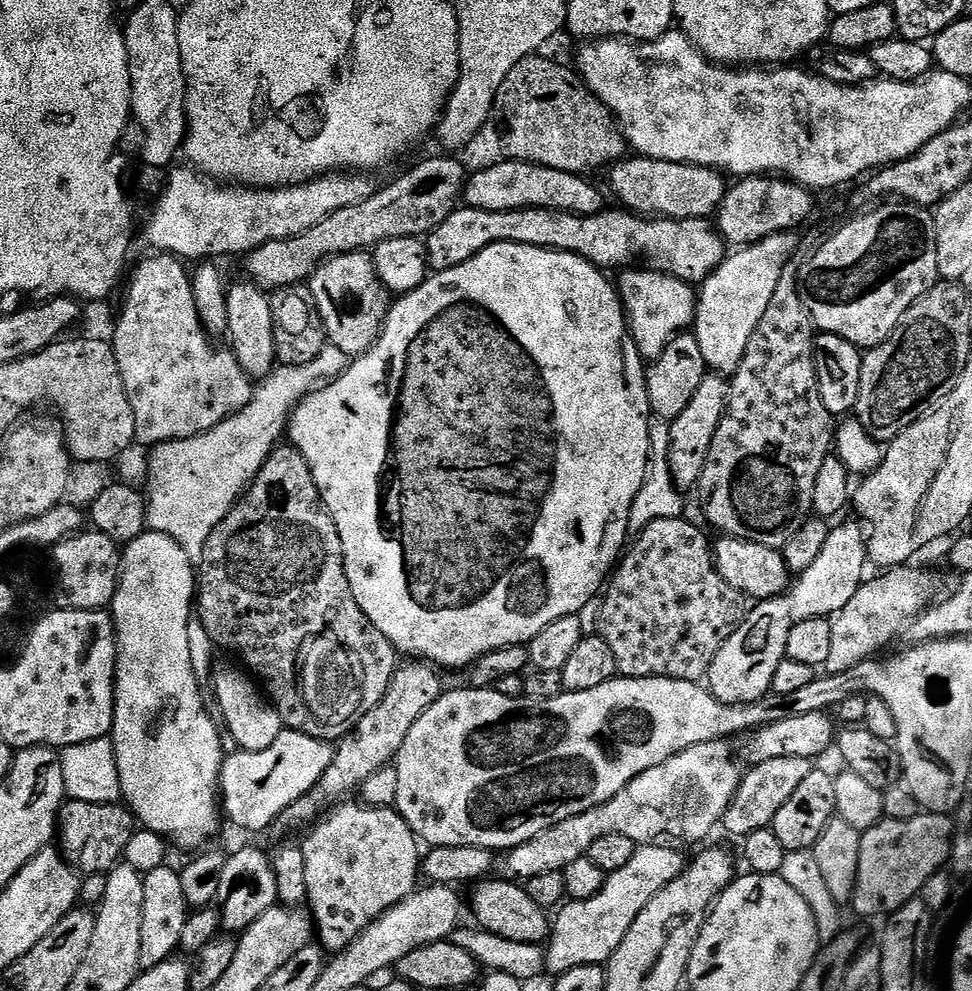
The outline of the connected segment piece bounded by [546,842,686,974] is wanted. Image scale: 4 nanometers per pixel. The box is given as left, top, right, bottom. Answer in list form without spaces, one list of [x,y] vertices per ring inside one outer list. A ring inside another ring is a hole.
[[[660,842],[637,847],[624,866],[605,875],[603,884],[593,896],[565,903],[550,924],[550,935],[546,941],[547,971],[559,974],[587,964],[603,965],[648,899],[684,866],[686,856],[676,848],[679,847],[665,846]]]

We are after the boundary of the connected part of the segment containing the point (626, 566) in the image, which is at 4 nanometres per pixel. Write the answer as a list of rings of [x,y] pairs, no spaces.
[[[649,519],[649,524],[637,534],[636,541],[633,544],[631,541],[627,545],[626,551],[615,565],[614,571],[599,597],[599,600],[601,599],[600,609],[596,612],[595,631],[604,639],[606,646],[610,646],[610,650],[614,650],[616,670],[620,676],[661,676],[662,678],[674,678],[675,680],[699,681],[705,675],[714,649],[719,645],[725,633],[737,623],[736,600],[738,600],[738,593],[729,586],[726,578],[722,578],[722,574],[718,574],[714,563],[714,554],[710,549],[710,540],[708,544],[707,538],[686,519]]]

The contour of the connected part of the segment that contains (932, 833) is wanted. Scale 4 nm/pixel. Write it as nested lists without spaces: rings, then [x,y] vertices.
[[[924,812],[905,820],[880,818],[869,823],[859,833],[856,885],[852,888],[850,906],[860,916],[891,917],[899,908],[917,899],[927,880],[951,861],[953,835],[953,821],[935,812]]]

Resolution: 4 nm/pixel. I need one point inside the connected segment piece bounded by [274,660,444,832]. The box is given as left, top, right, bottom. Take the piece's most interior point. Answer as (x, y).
(379, 731)

